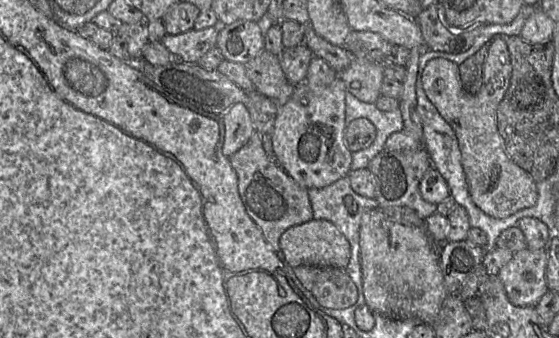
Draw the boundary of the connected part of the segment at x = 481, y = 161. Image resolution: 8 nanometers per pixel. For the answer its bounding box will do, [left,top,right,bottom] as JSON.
[420,39,538,218]

